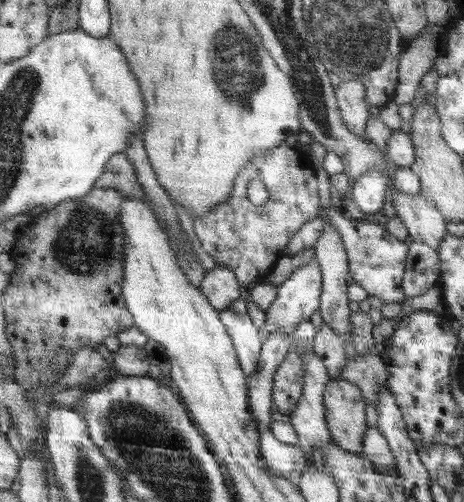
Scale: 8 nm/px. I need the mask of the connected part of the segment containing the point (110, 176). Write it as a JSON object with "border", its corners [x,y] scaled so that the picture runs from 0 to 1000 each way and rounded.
{"border":[[[252,303],[239,315],[231,343],[213,355],[205,375],[252,375],[256,382],[265,382],[265,390],[300,390],[317,398],[317,386],[308,378],[308,367],[300,363],[295,339],[269,303]]]}

